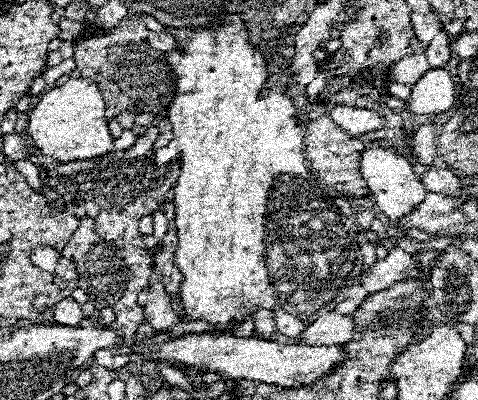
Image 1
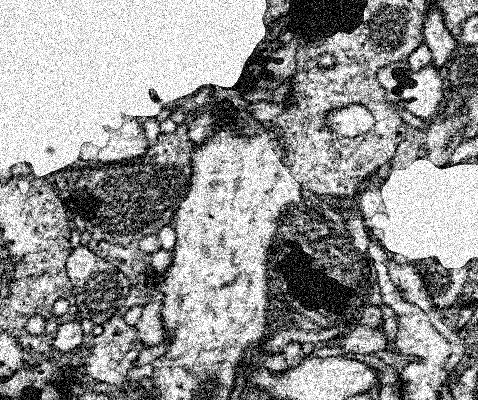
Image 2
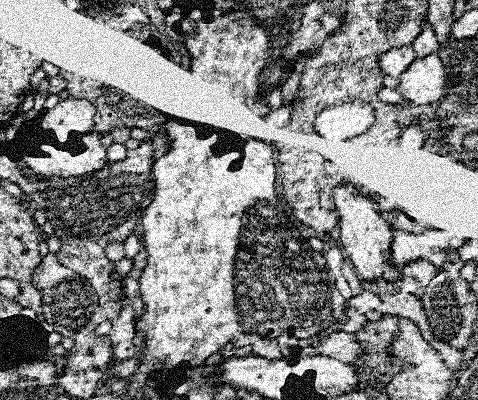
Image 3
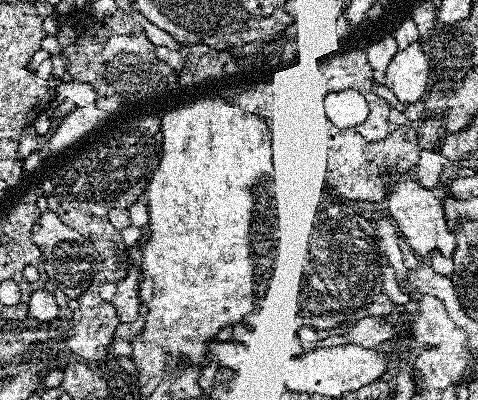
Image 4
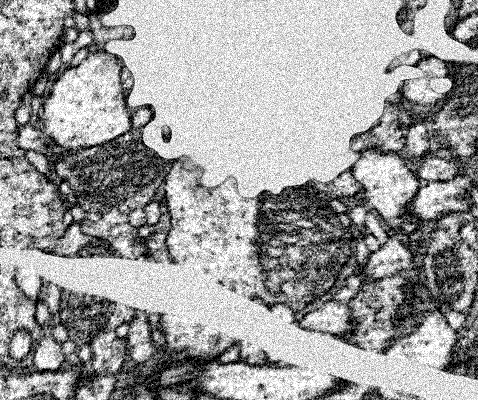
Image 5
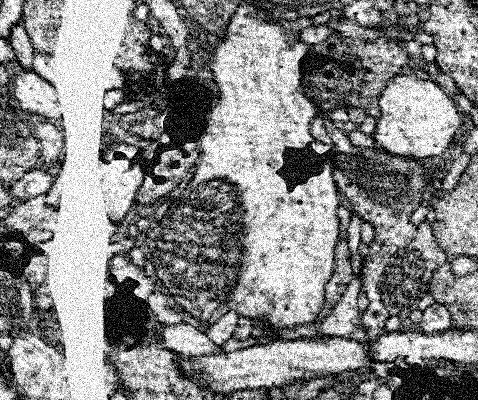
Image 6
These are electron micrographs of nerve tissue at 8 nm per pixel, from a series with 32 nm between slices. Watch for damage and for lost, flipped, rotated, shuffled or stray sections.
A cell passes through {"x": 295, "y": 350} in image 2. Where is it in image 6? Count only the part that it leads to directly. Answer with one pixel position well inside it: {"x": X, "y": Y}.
{"x": 218, "y": 334}

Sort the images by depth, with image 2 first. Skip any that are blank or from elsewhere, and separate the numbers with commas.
2, 4, 3, 5, 1, 6

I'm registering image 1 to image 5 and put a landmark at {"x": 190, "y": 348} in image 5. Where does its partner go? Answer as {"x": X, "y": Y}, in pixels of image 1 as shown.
{"x": 206, "y": 323}

